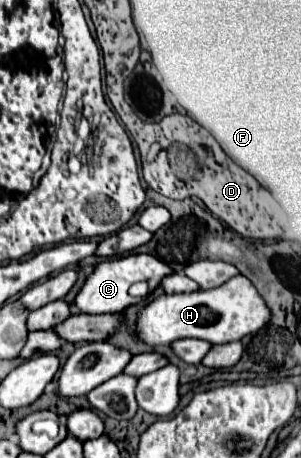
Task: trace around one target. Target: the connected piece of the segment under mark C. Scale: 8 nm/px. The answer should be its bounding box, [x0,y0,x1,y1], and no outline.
[73,254,173,314]

